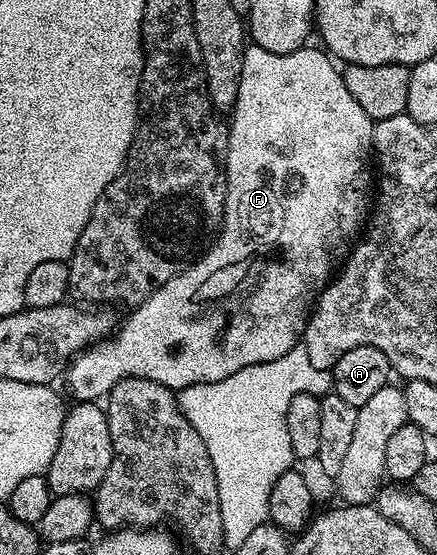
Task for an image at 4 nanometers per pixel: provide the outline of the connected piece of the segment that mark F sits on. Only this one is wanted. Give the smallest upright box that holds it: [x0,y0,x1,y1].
[65,43,375,402]

